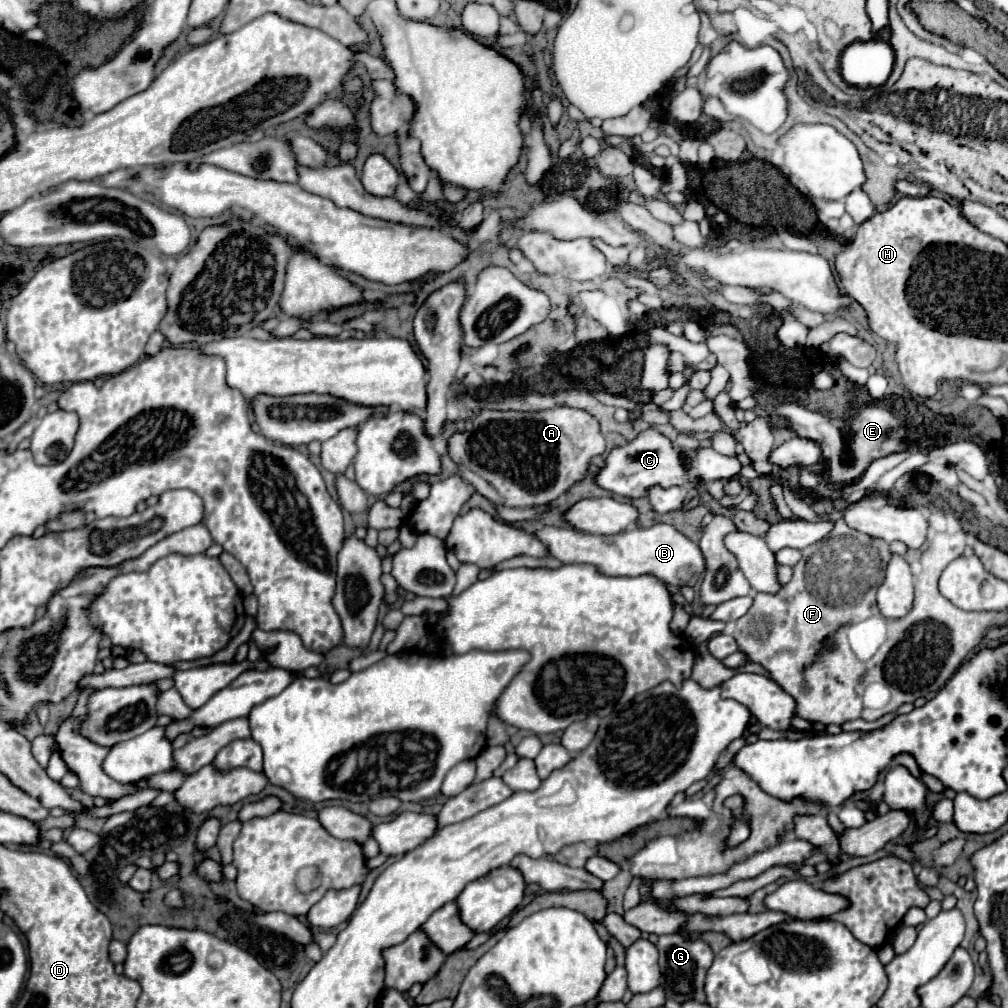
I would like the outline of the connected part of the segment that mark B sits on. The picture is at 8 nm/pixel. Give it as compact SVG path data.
M670 524L634 528L616 536L592 536L558 526L542 526L532 534L548 548L548 558L558 558L562 564L590 564L598 570L598 574L604 576L650 574L668 586L694 586L704 572L704 558L700 548Z

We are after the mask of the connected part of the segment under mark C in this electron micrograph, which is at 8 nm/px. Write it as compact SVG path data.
M648 428L646 432L638 434L638 438L630 444L624 444L620 448L614 448L608 458L606 458L606 468L598 474L598 484L618 496L626 498L638 498L646 496L648 488L652 484L660 484L664 488L670 488L672 484L684 486L684 488L694 488L700 480L710 482L710 480L724 480L734 474L738 474L742 464L738 458L728 458L718 454L712 448L698 448L694 452L684 453L682 449L674 448L672 442L660 434L654 428Z

